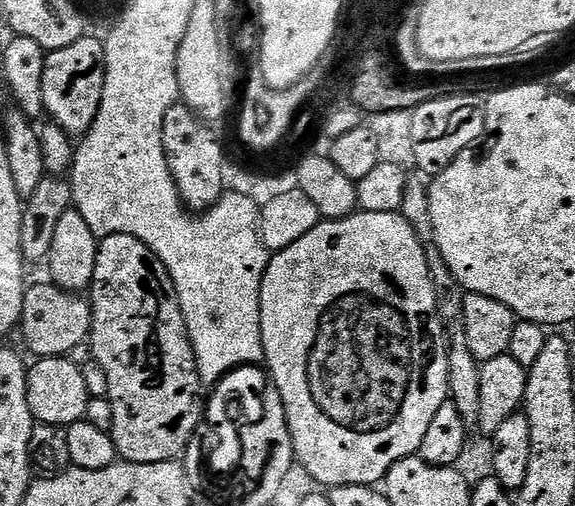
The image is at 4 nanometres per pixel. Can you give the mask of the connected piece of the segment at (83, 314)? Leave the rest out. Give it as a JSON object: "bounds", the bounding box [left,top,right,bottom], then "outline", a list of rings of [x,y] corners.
{"bounds":[20,282,92,359],"outline":[[[46,282],[27,285],[20,334],[22,330],[22,338],[35,359],[73,355],[73,350],[90,337],[92,316],[89,301],[81,293],[61,290]]]}

